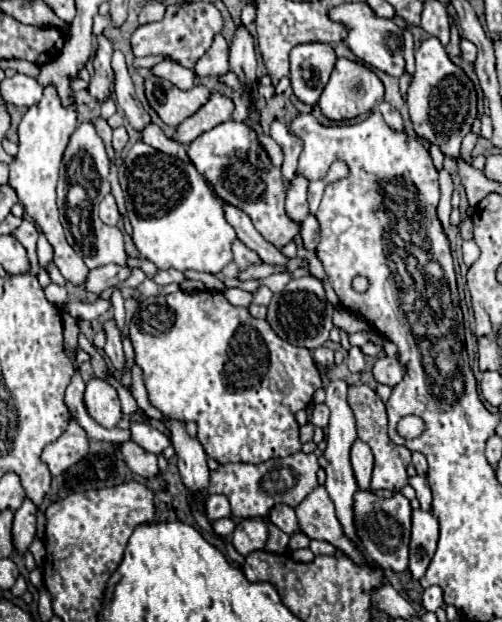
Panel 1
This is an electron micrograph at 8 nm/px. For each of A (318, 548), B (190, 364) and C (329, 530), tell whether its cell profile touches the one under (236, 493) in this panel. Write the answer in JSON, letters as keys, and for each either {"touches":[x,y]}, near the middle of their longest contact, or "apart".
{"A":"apart","B":{"touches":[260,462]},"C":{"touches":[306,496]}}

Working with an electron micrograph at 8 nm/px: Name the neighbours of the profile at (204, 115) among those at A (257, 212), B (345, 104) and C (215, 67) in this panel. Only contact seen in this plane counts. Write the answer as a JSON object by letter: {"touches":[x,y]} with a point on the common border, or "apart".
{"A":{"touches":[208,130]},"B":"apart","C":"apart"}

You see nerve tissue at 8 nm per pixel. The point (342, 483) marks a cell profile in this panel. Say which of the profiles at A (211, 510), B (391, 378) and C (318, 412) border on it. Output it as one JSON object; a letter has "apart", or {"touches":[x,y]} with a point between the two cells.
{"A":"apart","B":"apart","C":{"touches":[329,413]}}

